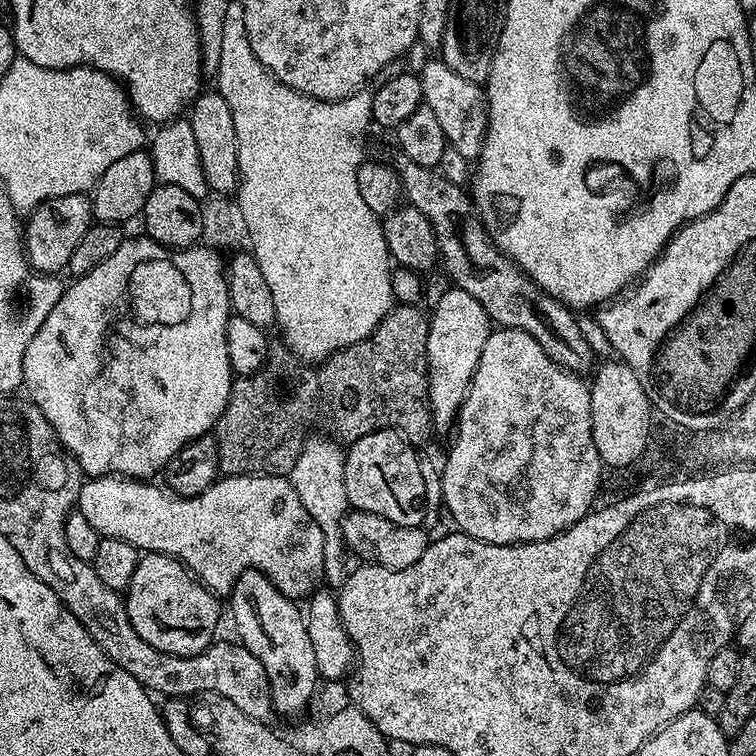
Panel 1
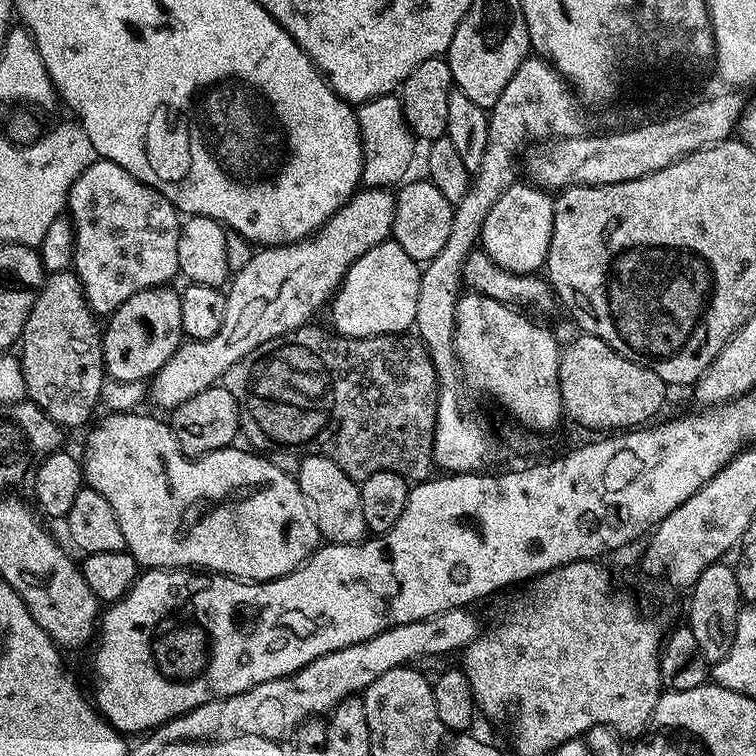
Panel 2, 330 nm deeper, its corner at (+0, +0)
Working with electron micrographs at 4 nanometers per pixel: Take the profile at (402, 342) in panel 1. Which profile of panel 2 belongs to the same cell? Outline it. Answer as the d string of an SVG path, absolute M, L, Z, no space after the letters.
M312 327L296 328L294 331L286 333L285 336L279 336L262 346L258 346L258 350L246 354L246 358L234 362L234 366L230 366L230 370L224 373L222 386L226 390L230 390L230 394L234 394L240 407L240 426L243 439L248 439L253 444L249 445L256 450L275 450L277 448L319 450L323 455L329 456L338 466L342 466L345 474L357 482L363 482L366 478L370 478L370 474L378 474L379 472L393 472L403 476L409 482L429 479L434 472L432 455L434 454L440 383L436 377L436 367L423 340L415 334L367 336L361 340L351 340L350 337L339 335L327 327L325 327L326 329Z

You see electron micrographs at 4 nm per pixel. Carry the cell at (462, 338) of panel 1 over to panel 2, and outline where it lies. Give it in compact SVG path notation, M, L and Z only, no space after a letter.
M531 182L512 184L510 190L494 202L490 214L486 214L480 235L482 251L507 272L539 273L548 262L555 205L551 191L538 188Z

